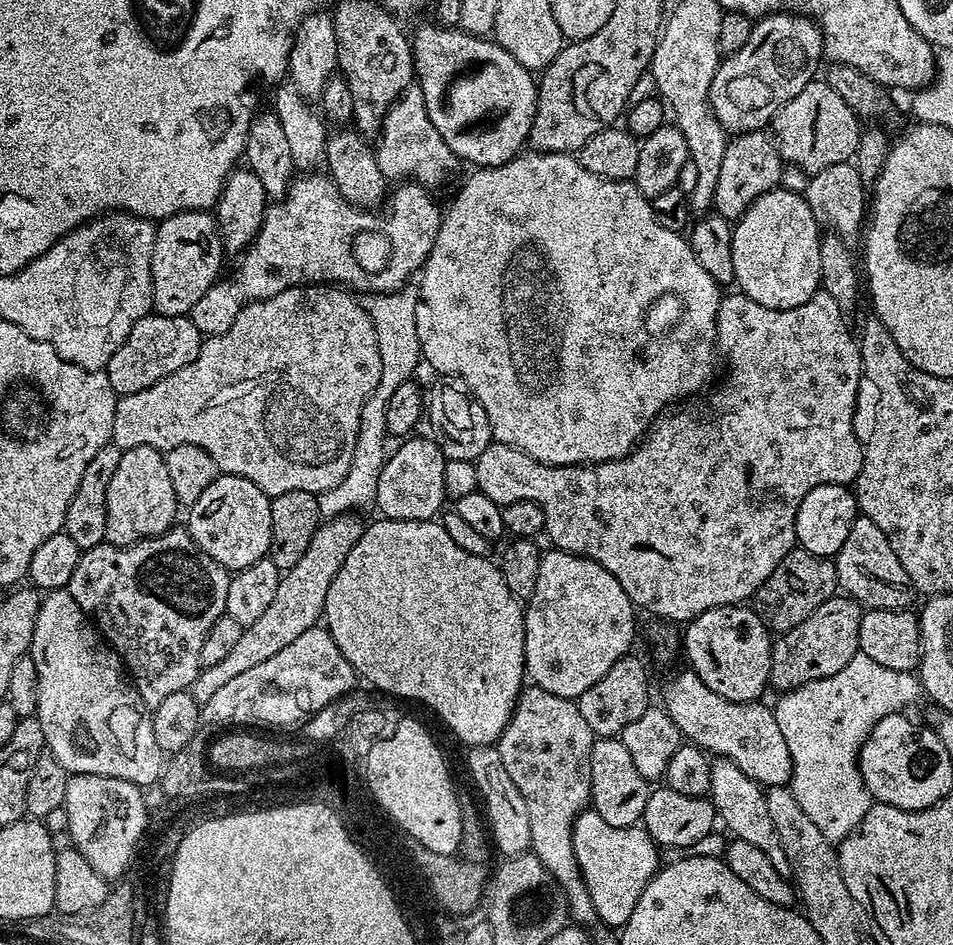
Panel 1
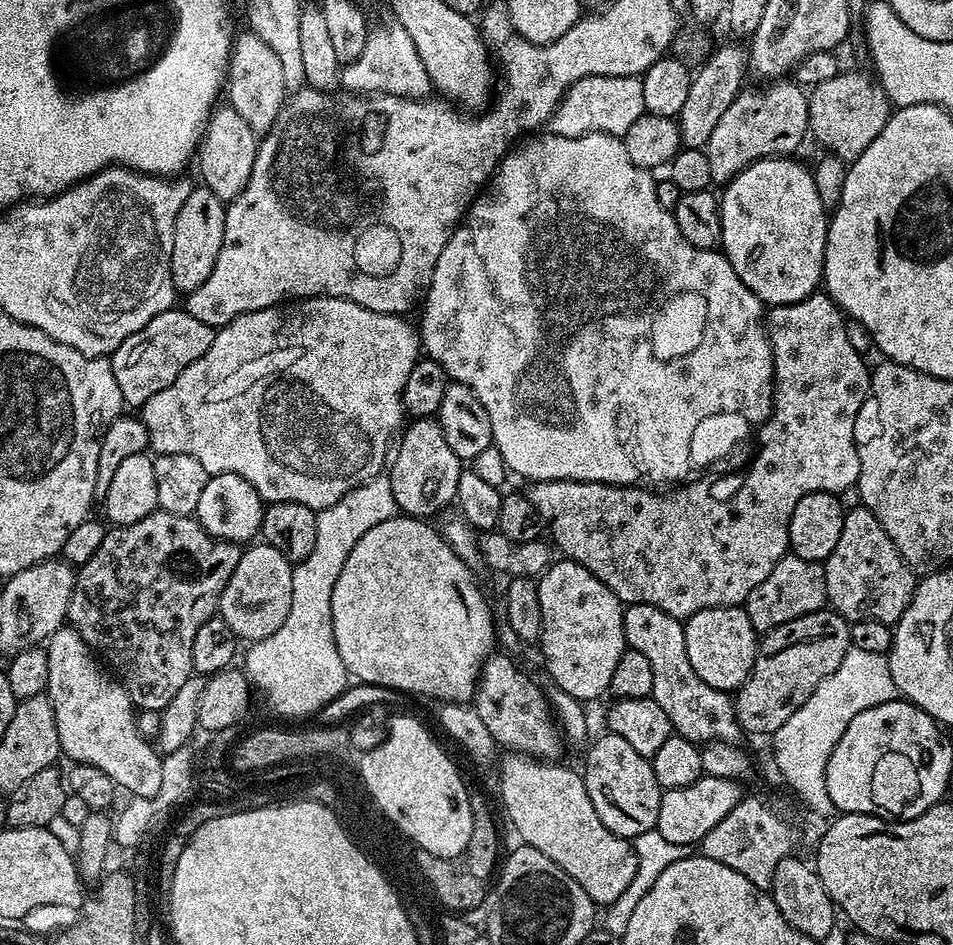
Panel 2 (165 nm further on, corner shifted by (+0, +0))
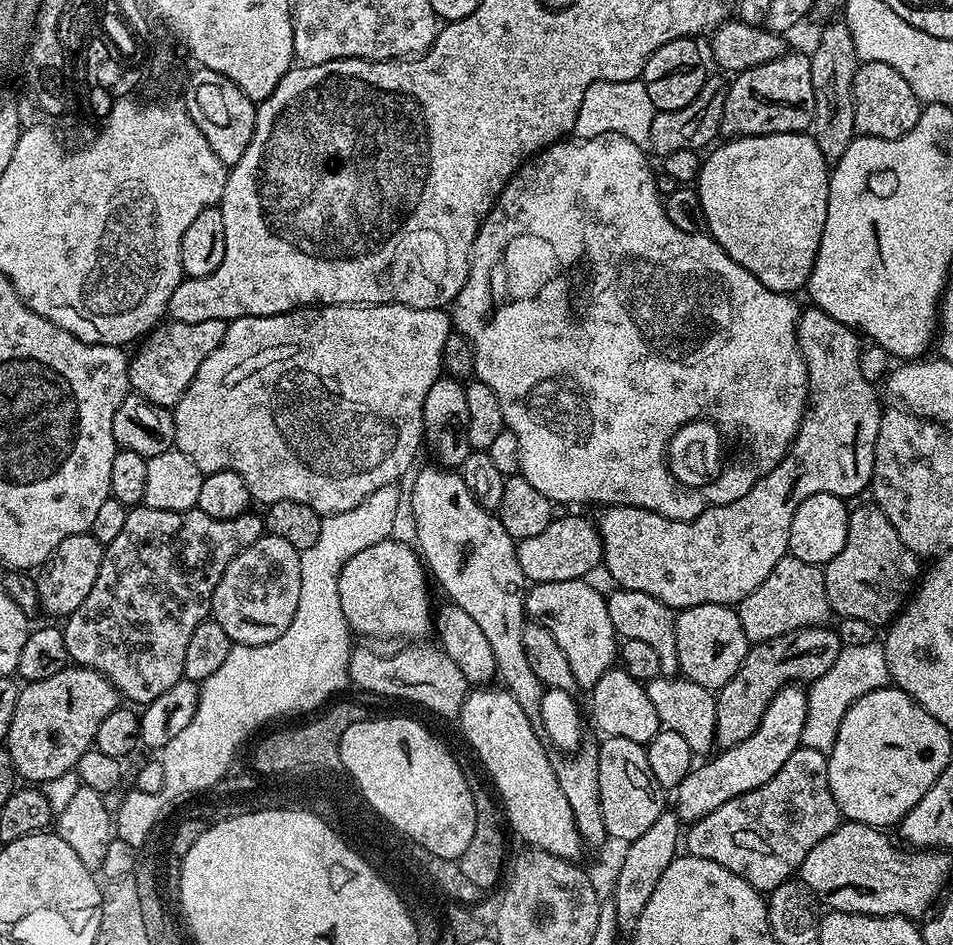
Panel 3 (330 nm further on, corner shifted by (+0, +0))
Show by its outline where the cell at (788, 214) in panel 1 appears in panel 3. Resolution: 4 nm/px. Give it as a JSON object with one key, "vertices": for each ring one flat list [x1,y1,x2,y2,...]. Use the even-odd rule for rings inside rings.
{"vertices":[[771,132,770,134,762,134,761,136,728,138,723,142,725,144,717,143,707,153,709,156,705,155,703,157,700,165,700,174,694,181,696,193,702,198,702,210,706,210,706,222,708,223,706,229,707,235,711,236,713,240,716,240,718,246,722,246,722,250,726,250,726,254,730,254,730,258,734,258,734,262,738,262,738,266,750,270,750,274,754,274,754,278,758,278,758,282,762,282,762,286,766,286,775,292,796,294,799,288,801,291,807,285,810,274,812,273,812,267,816,261,816,255,818,254,818,246,822,242,822,234,826,226,830,163,824,159,822,151,818,150,818,142,814,142,814,138,808,132,791,132,790,134]]}

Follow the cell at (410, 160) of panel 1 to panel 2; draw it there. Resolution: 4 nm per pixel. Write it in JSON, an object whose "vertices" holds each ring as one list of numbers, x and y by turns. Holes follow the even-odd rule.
{"vertices":[[397,22,373,27,368,33,368,41,354,62,340,69,340,83,353,94,388,92,391,96,403,96,409,100,423,100,433,91,430,78,426,74,423,58,410,34]]}

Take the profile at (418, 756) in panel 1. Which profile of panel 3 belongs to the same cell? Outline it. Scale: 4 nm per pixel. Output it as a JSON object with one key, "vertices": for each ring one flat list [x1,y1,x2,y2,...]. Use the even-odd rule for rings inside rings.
{"vertices":[[380,716,369,718,366,721,354,722,352,726,347,727,341,738,341,760,345,764,346,770,354,776,356,780,360,780,362,785,362,794,368,796,368,800,372,804,376,804,376,809,384,812,386,822,390,822,392,827,403,836,414,838,418,842,422,842,422,846,426,850,432,851,439,857,455,858,462,855,466,850,466,846,470,846,470,838,474,838,474,822,476,821,476,811,474,810,474,798,472,797,472,785,469,777,464,777,464,772,460,769,460,764,454,757,448,753,448,748,436,736,431,736,422,725,416,720,411,720,408,716]]}

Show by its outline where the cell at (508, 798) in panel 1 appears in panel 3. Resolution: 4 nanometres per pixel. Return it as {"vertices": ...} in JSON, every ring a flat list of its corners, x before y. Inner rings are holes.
{"vertices":[[416,642,411,646,400,646,404,648,389,656,379,656,372,648,353,647,348,679,361,688,361,693,372,693,381,698,400,695,402,699,412,704,421,704,440,716,459,717,462,702,470,691,468,680,450,659,450,654,446,654,435,643,428,643]]}

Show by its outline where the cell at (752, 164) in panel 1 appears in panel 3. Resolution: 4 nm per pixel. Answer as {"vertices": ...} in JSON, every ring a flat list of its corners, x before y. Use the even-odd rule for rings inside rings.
{"vertices":[[789,50,782,58,766,62,762,66,748,68,745,72,735,73,728,84,726,106,722,110,721,133,725,137,761,136,771,132,790,134,808,132,814,118,814,82,810,82,810,59,796,50]]}

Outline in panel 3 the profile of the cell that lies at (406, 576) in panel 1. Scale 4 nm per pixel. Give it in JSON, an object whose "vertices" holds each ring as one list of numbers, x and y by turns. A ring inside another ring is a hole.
{"vertices":[[396,539,383,540,378,542,378,546,366,546,366,550,358,550,358,554,354,554,354,558,342,566,342,574,338,578,338,598,342,598,342,614,346,614,346,622,353,633,389,636,392,640,401,636,404,642,420,642,434,628,434,603,428,597,430,576,417,549,411,543,403,544]]}

